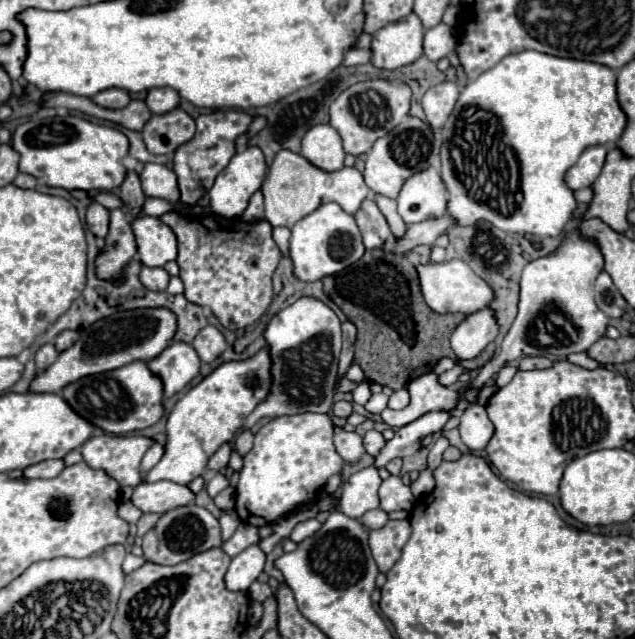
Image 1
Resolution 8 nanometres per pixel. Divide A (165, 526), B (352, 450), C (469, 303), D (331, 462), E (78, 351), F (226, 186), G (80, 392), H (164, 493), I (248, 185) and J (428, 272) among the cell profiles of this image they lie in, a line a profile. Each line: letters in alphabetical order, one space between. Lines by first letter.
A
B
C J
D
E
F I
G
H

